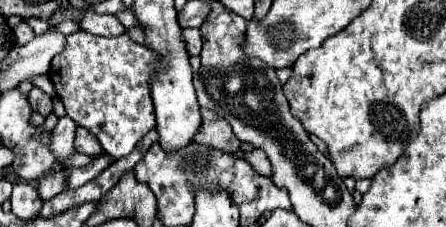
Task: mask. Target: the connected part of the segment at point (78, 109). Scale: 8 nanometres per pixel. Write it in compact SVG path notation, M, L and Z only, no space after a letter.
M77 31L67 37L67 45L63 53L59 53L51 61L49 77L55 85L59 99L65 105L67 115L79 127L85 127L87 131L91 131L99 139L107 155L121 159L121 157L127 157L135 149L137 141L155 127L155 111L153 111L153 103L149 95L149 73L155 69L159 69L157 55L145 49L143 45L131 41L129 35L125 33L119 37L97 37L85 31Z

